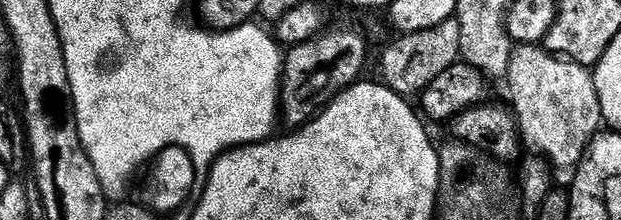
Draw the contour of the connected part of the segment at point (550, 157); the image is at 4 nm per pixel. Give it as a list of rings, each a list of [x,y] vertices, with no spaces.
[[[518,44],[511,52],[510,65],[505,76],[509,81],[513,97],[513,111],[520,134],[524,140],[531,139],[539,152],[553,167],[572,170],[578,166],[587,151],[588,144],[595,138],[603,125],[600,98],[594,74],[586,67],[571,60],[553,55],[538,44]]]

